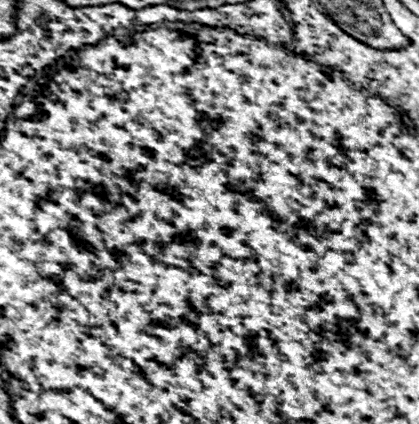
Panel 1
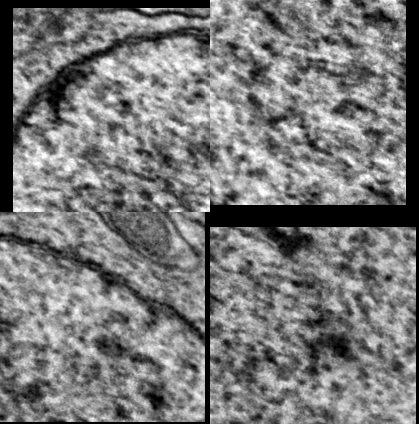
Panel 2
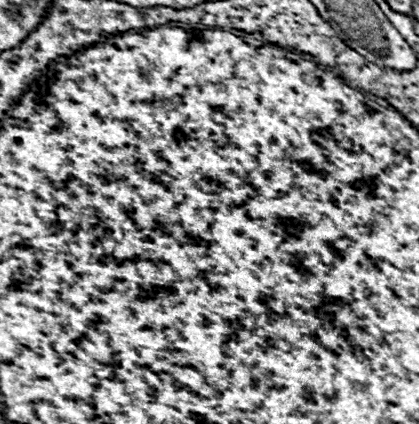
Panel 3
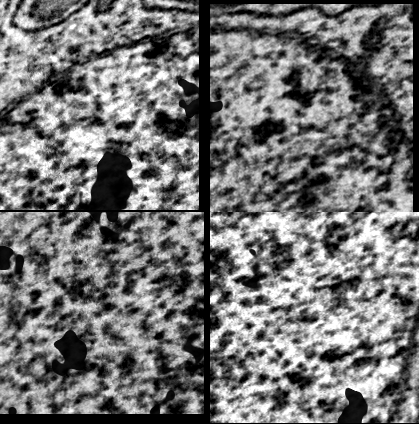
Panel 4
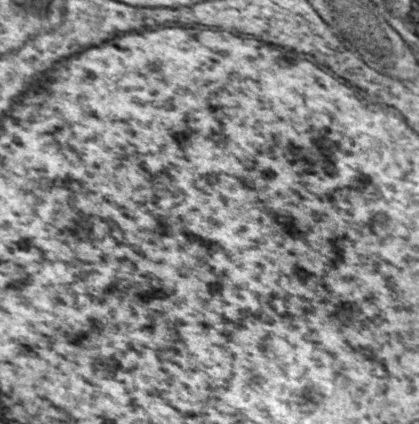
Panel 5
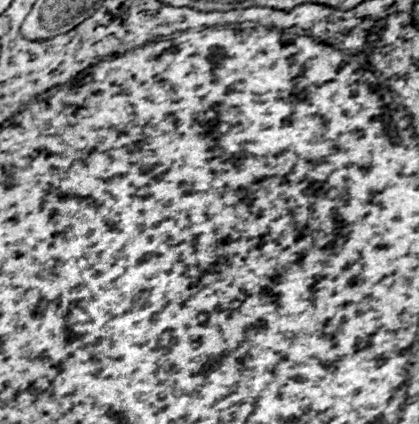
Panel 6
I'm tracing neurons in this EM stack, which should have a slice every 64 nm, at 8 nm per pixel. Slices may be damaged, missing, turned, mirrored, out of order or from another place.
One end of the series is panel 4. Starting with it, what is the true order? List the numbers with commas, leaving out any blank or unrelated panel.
4, 6, 1, 2, 3, 5

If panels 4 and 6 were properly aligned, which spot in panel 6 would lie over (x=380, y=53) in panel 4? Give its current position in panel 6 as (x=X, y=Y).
(x=387, y=49)

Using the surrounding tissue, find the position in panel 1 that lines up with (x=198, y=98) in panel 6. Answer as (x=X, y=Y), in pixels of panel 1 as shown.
(x=220, y=98)

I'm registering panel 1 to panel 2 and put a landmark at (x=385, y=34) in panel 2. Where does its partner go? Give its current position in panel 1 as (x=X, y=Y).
(x=189, y=253)

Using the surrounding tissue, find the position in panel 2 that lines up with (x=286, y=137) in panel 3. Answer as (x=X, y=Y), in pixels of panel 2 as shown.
(x=71, y=346)

